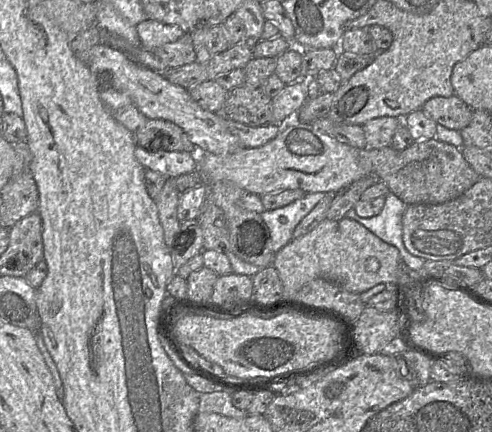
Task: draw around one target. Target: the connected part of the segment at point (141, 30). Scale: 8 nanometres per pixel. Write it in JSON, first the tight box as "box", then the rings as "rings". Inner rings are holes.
{"box":[135,19,184,52],"rings":[[[149,19],[140,22],[135,29],[141,47],[150,52],[164,44],[176,42],[184,34],[177,25],[167,25]]]}

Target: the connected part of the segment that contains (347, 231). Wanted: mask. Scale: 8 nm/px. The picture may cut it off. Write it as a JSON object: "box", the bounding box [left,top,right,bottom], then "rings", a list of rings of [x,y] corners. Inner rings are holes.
{"box":[272,217,416,298],"rings":[[[347,217],[337,221],[324,219],[304,236],[292,239],[275,254],[272,266],[278,271],[283,286],[283,296],[291,298],[294,298],[305,284],[318,278],[333,282],[348,292],[361,294],[381,283],[392,286],[404,283],[416,274],[403,267],[396,247],[384,242],[362,224]]]}

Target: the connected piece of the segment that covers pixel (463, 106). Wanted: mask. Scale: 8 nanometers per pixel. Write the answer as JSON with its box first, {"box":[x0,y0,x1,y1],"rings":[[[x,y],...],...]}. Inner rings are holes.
{"box":[421,95,473,131],"rings":[[[457,95],[430,98],[421,110],[437,124],[457,131],[468,126],[473,117],[473,109]]]}

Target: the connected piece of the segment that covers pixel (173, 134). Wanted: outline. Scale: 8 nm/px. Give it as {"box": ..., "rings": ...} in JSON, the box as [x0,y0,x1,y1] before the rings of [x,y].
{"box":[134,119,198,155],"rings":[[[149,119],[134,132],[134,138],[136,145],[151,151],[186,151],[196,155],[198,152],[180,127],[161,119]]]}

